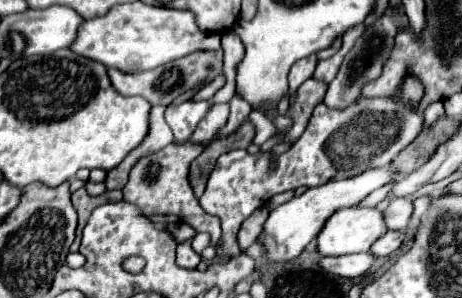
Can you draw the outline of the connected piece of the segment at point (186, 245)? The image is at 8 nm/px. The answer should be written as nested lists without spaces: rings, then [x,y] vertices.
[[[182,242],[182,244],[178,244],[176,262],[178,262],[178,266],[182,266],[186,270],[194,270],[200,264],[200,256],[192,250],[190,242]]]

